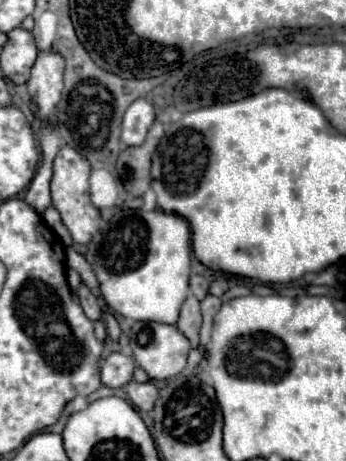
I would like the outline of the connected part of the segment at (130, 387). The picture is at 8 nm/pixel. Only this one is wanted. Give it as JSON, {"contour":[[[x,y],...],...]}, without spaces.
{"contour":[[[129,381],[125,385],[125,393],[129,395],[131,403],[139,409],[139,411],[151,411],[157,399],[157,387],[147,381],[147,383],[137,383],[137,381]]]}

